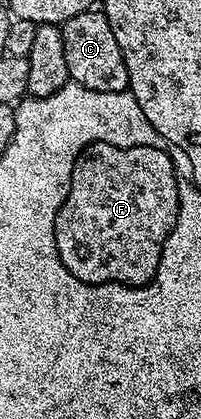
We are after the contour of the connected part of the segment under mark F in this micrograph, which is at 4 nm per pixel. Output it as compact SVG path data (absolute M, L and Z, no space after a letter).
M93 143L76 158L70 188L54 220L55 245L62 264L86 284L127 284L143 287L160 265L161 250L179 217L179 190L172 158L157 144Z

